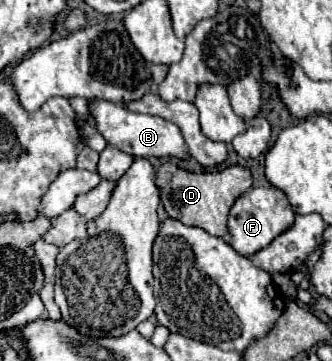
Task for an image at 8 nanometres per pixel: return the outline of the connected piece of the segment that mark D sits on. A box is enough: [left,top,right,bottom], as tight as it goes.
[156,162,252,238]

